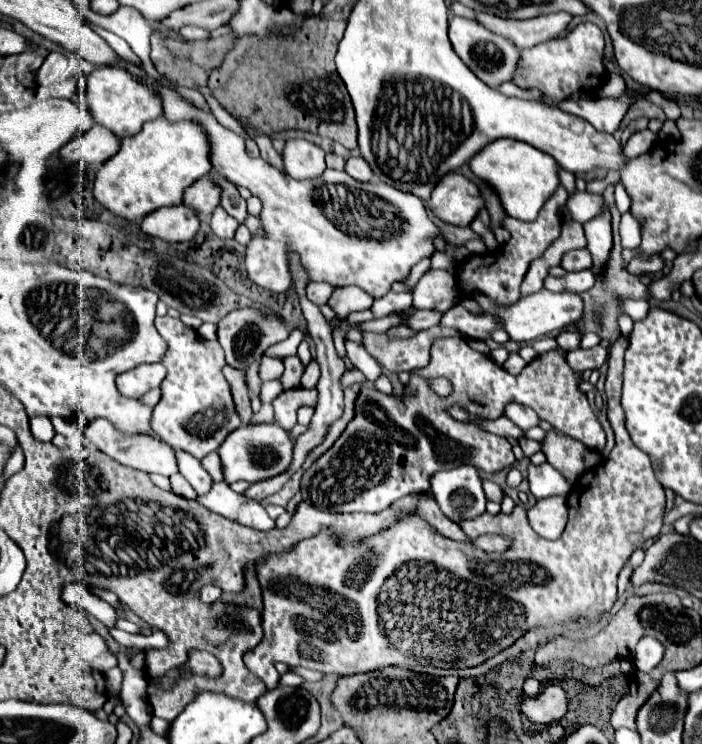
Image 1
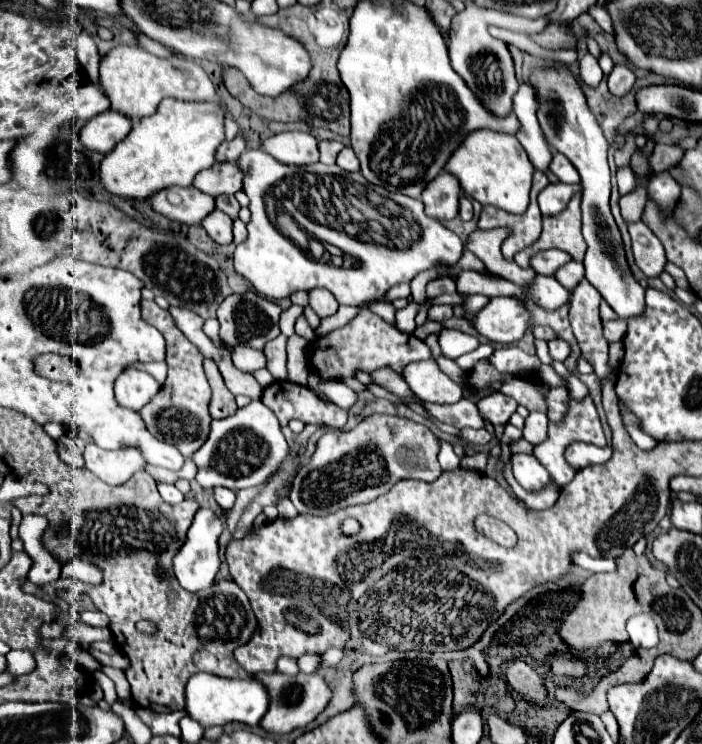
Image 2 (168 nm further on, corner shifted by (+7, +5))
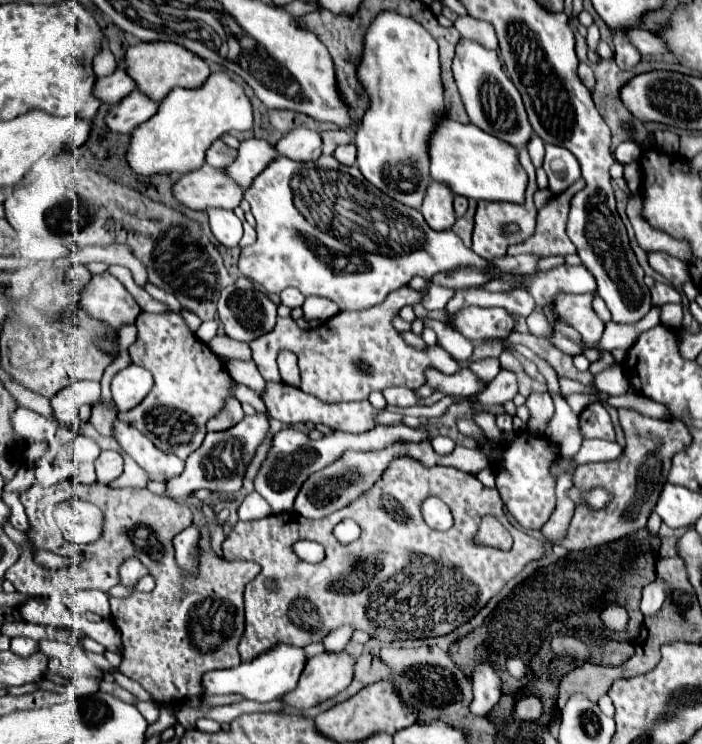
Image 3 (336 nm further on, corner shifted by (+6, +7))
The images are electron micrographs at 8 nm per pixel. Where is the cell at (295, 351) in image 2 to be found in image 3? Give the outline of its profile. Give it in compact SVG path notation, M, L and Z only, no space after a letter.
M281 351L279 357L277 357L277 363L279 363L279 371L281 371L281 377L287 385L293 385L297 387L297 381L299 381L299 367L297 367L297 355L293 355L291 351Z

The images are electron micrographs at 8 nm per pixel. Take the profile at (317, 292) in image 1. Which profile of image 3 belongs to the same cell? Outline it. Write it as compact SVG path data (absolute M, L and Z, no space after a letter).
M287 287L287 289L283 289L281 293L281 303L283 305L287 305L287 307L301 307L303 305L303 301L305 301L305 297L297 291L297 289L293 289L293 287Z

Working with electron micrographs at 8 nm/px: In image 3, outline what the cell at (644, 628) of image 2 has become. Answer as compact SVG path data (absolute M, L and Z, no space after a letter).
M657 579L657 581L643 587L643 601L641 601L643 615L653 615L657 609L661 609L663 599L665 599L665 591L667 591L665 579Z

